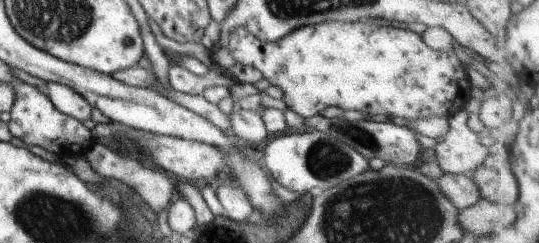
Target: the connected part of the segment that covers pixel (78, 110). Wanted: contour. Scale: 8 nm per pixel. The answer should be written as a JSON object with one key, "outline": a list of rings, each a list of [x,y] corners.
{"outline":[[[48,82],[46,88],[42,87],[40,90],[50,99],[52,106],[58,112],[71,116],[79,121],[90,118],[91,106],[71,88],[59,85],[58,83]]]}

